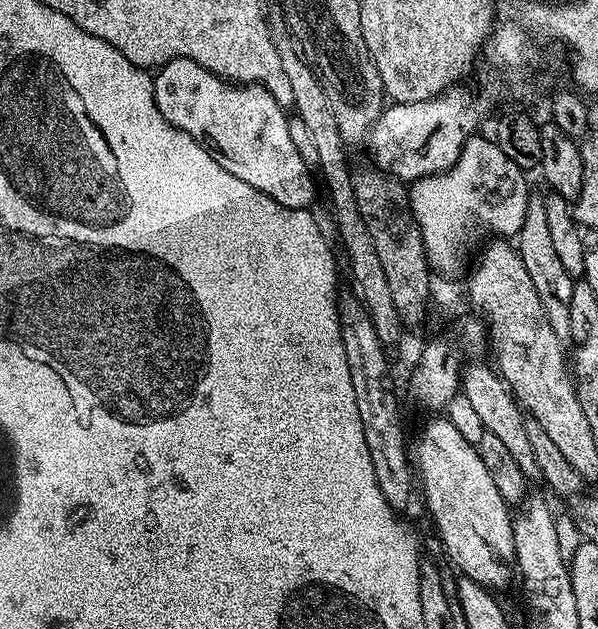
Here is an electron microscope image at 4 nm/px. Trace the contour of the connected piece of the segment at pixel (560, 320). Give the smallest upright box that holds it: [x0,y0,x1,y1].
[514,196,574,340]

